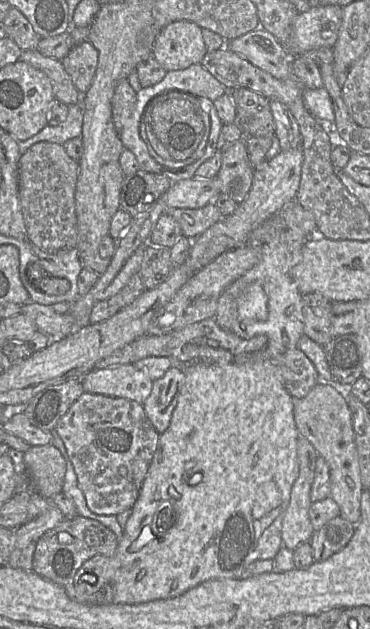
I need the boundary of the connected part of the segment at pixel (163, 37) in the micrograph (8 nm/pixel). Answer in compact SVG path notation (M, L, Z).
M179 20L158 32L152 58L166 71L177 71L200 64L206 52L201 27L191 21Z

